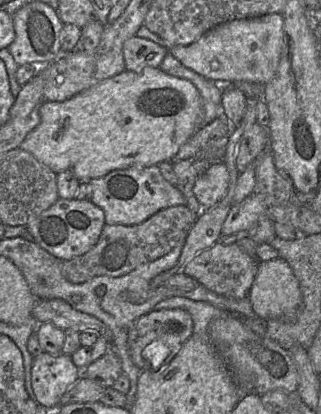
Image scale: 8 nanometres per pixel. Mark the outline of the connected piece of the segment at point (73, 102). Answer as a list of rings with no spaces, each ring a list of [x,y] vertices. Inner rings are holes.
[[[145,67],[139,72],[125,70],[106,78],[65,101],[45,101],[39,114],[40,123],[19,148],[31,153],[56,174],[69,172],[80,182],[88,182],[114,170],[158,166],[170,161],[181,145],[202,126],[202,98],[189,80],[169,75],[159,67]]]

